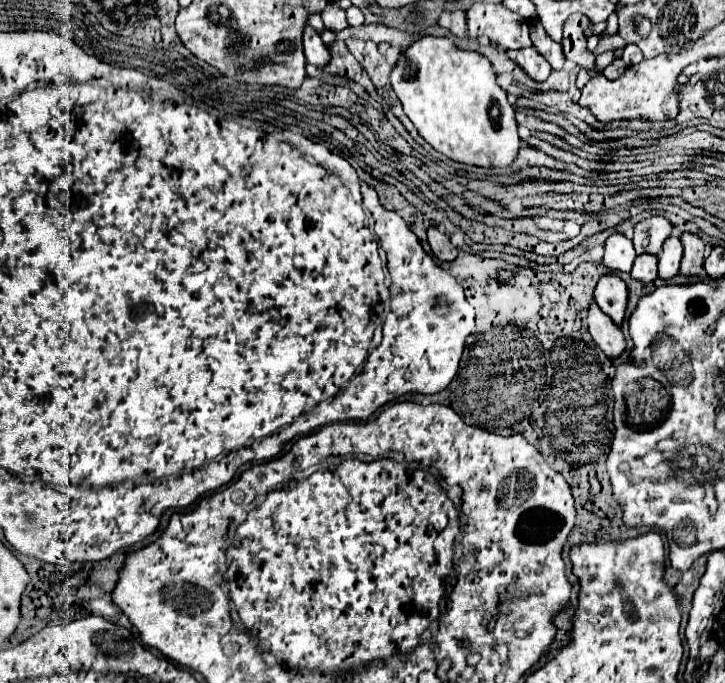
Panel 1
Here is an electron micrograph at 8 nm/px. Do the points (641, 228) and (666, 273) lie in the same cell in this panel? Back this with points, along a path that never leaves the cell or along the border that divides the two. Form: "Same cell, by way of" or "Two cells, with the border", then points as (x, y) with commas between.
Two cells, with the border (657, 256), (661, 252), (661, 249), (663, 248), (663, 243), (665, 243), (665, 241), (675, 232)

